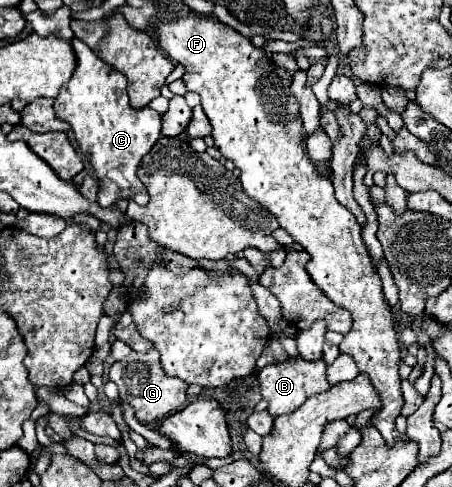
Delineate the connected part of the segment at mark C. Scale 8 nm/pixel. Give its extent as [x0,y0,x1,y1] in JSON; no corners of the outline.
[55,38,161,208]

